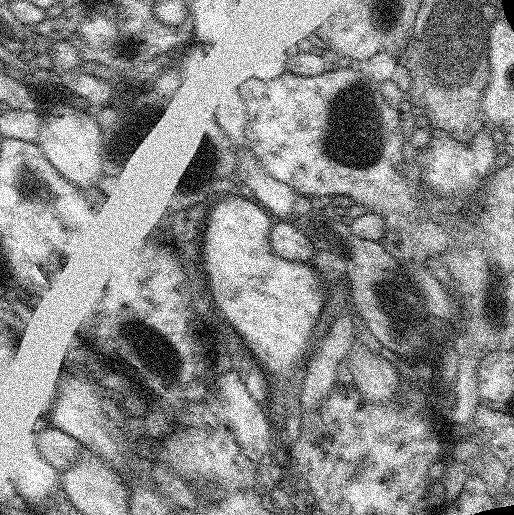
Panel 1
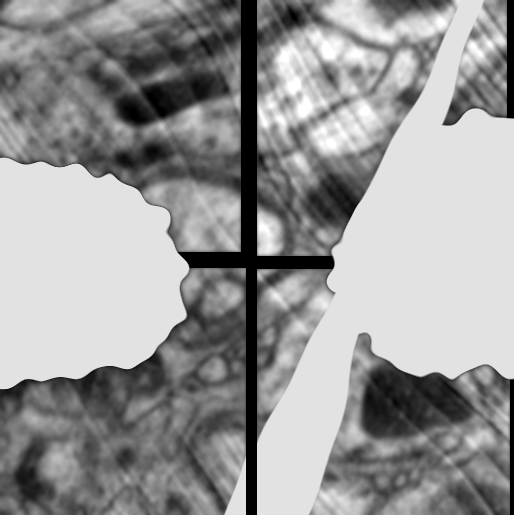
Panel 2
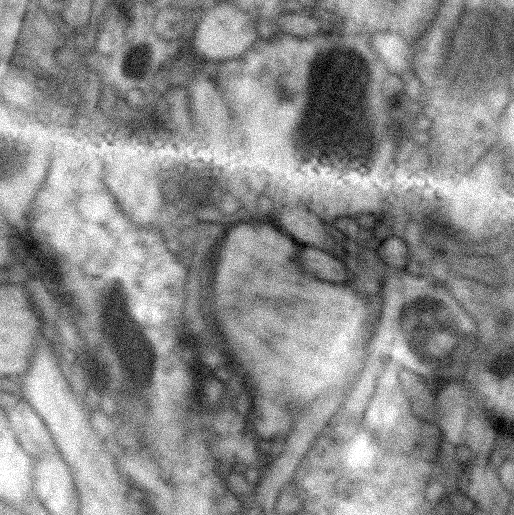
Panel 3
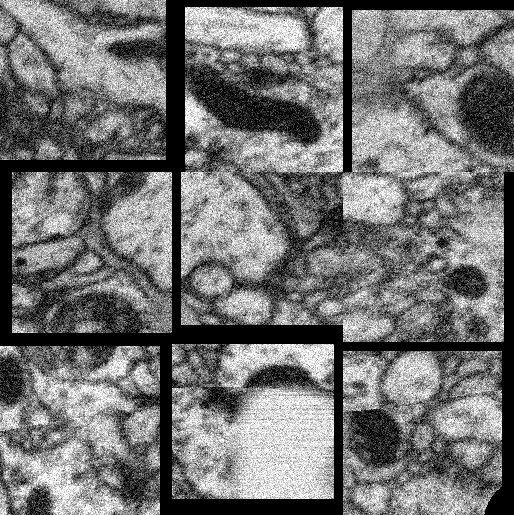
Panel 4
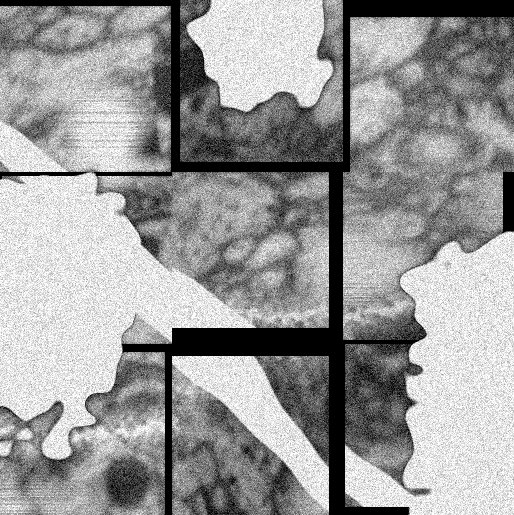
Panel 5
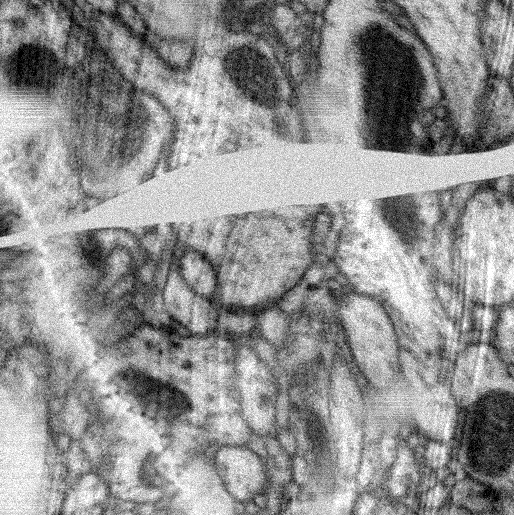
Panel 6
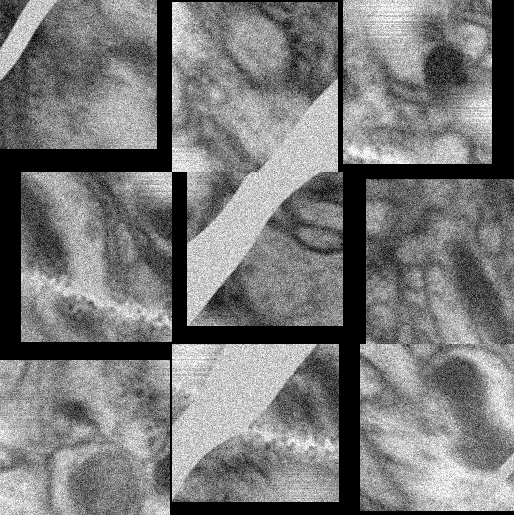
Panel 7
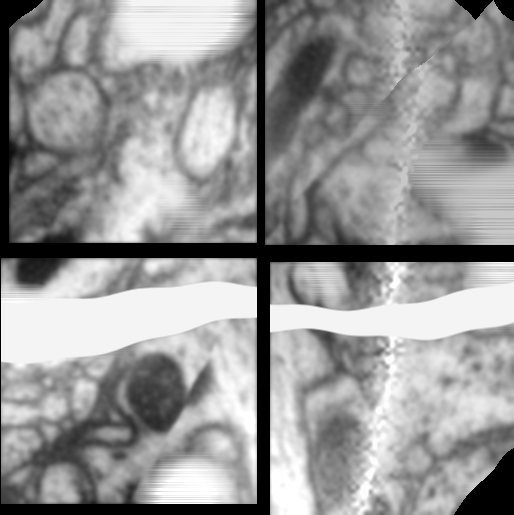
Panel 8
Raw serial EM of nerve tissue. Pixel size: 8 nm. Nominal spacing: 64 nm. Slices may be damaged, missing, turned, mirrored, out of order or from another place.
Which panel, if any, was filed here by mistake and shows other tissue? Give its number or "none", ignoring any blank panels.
none

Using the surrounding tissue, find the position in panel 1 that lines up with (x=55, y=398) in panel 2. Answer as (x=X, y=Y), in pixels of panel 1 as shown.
(x=447, y=393)

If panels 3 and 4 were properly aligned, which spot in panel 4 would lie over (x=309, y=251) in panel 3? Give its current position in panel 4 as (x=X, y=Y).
(x=230, y=284)

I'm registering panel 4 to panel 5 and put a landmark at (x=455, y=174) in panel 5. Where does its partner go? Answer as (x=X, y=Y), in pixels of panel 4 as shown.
(x=424, y=289)

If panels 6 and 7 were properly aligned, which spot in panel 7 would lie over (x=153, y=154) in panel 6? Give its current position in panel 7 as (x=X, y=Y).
(x=54, y=482)

